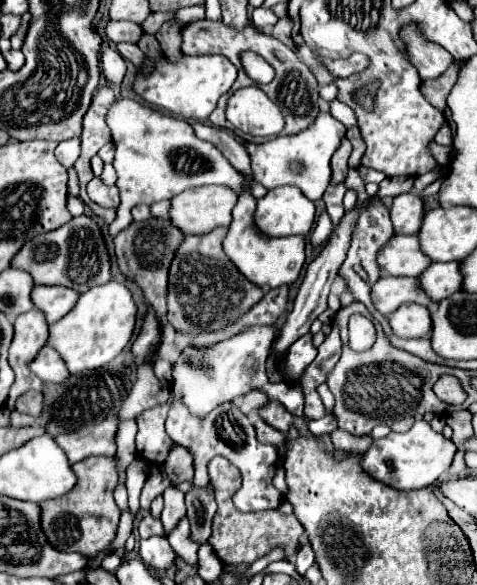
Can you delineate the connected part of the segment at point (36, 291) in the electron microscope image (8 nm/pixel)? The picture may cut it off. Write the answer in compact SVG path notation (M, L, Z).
M33 287L33 303L47 317L47 323L53 325L57 319L65 317L77 303L79 293L69 287Z

